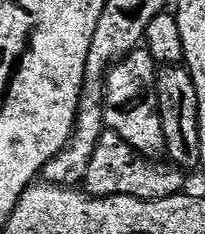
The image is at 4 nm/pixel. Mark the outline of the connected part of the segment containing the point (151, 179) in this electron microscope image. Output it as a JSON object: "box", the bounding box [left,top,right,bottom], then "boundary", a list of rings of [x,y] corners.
{"box":[84,128,184,200],"boundary":[[[106,128],[103,129],[88,160],[84,190],[96,198],[103,198],[109,194],[131,194],[140,200],[160,200],[183,189],[182,177],[184,171],[181,167],[169,160],[155,160],[139,150],[133,150],[128,140],[121,138],[115,130]]]}

